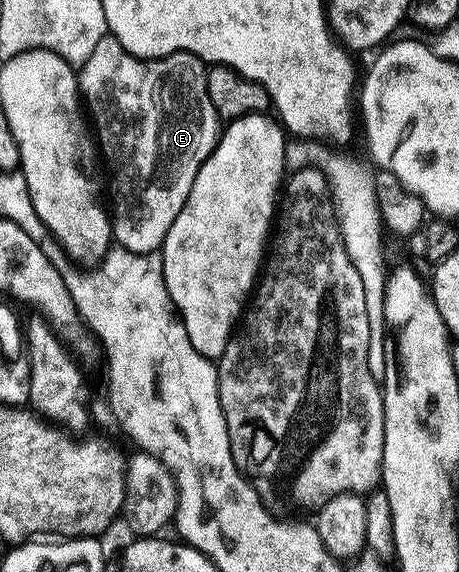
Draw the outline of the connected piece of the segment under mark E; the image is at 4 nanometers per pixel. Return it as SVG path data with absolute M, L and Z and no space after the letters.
M111 35L99 38L93 45L96 46L92 50L87 50L88 58L87 53L83 58L84 66L79 66L78 80L87 116L94 126L99 156L103 164L108 164L106 193L112 196L112 236L119 248L150 253L163 246L170 223L188 198L194 175L198 175L202 163L212 154L222 129L214 103L210 103L208 69L189 51L145 59L128 53Z

